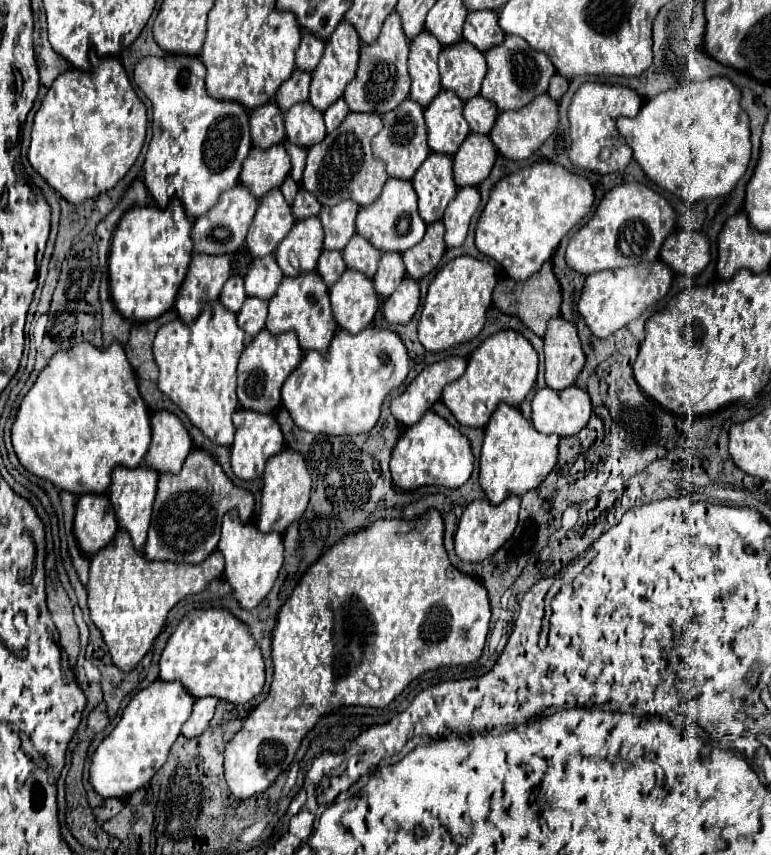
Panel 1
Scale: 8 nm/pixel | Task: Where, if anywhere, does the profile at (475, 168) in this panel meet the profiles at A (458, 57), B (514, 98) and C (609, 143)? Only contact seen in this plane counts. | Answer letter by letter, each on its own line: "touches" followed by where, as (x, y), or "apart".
A: apart
B: apart
C: apart

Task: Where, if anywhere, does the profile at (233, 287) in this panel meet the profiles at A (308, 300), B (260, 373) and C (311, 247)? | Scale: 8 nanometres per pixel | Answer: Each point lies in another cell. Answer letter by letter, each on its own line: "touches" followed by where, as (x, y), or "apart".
A: apart
B: apart
C: apart

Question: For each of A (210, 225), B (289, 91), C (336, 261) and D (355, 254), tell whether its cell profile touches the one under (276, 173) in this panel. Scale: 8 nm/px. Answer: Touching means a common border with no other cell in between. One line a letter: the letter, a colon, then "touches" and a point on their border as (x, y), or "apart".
A: touches (249, 189)
B: apart
C: apart
D: apart

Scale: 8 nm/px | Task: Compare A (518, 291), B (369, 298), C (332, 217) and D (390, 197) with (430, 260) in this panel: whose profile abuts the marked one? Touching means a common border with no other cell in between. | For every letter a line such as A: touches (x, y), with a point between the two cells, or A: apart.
A: apart
B: apart
C: apart
D: touches (418, 241)

